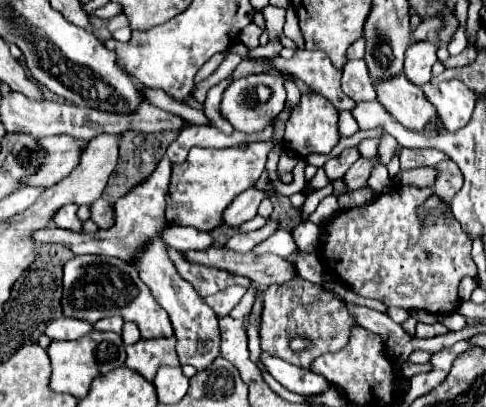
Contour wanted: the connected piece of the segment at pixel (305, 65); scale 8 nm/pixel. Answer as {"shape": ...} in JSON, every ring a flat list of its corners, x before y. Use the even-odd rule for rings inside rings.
{"shape":[[296,51,290,61,284,61,282,57,276,57,274,67,288,69,298,79,302,79,308,87,312,87,314,93,326,97,336,109,352,109,354,101,342,93,340,89,340,75,342,71,332,65,326,53,322,51]]}

